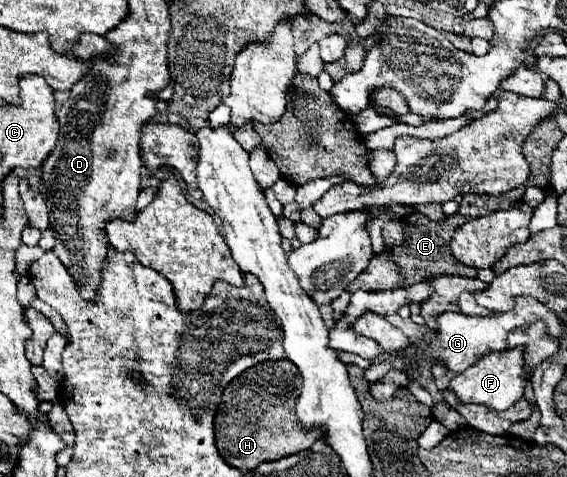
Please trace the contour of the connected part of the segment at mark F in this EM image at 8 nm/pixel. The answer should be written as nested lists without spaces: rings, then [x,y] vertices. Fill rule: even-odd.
[[[516,347],[516,349],[506,349],[506,351],[490,351],[486,355],[482,355],[472,367],[468,367],[464,373],[452,377],[448,389],[456,395],[456,399],[460,403],[478,403],[478,405],[486,405],[494,411],[506,411],[508,407],[512,407],[524,391],[524,347]]]

